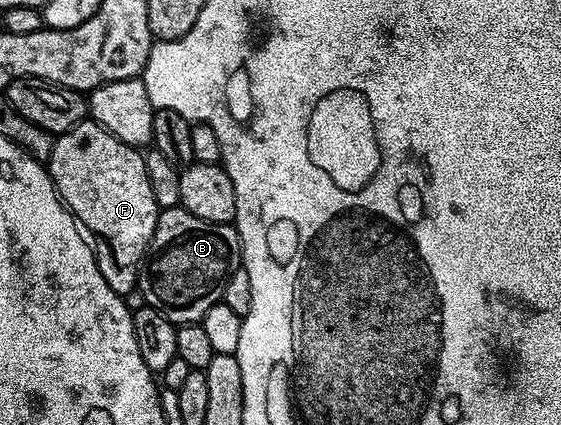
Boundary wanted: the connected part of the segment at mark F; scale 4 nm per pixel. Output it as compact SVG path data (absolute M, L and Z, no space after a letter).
M84 121L56 138L49 170L59 198L67 204L67 210L89 233L91 231L96 235L93 262L101 269L101 277L105 277L109 289L118 295L130 296L130 291L134 292L139 282L139 269L143 256L147 254L147 247L151 244L161 210L155 204L153 189L149 185L144 156L136 148L113 137L113 133L109 133L101 124Z

